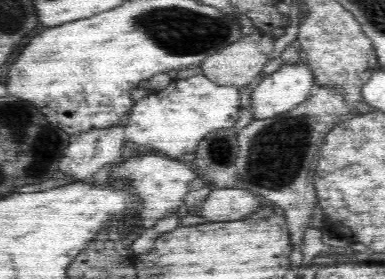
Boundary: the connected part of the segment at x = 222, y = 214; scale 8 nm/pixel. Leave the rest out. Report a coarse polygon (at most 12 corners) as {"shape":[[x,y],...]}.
{"shape":[[241,185],[213,187],[194,212],[208,222],[258,213],[261,197]]}

